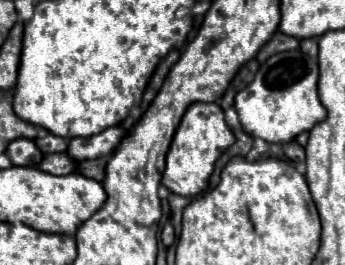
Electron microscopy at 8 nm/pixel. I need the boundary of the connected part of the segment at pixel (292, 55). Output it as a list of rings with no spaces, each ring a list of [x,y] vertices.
[[[280,52],[270,56],[256,72],[254,80],[236,94],[234,108],[242,128],[252,138],[262,138],[268,144],[288,144],[298,134],[312,130],[326,120],[326,108],[318,100],[318,60],[300,52]]]

